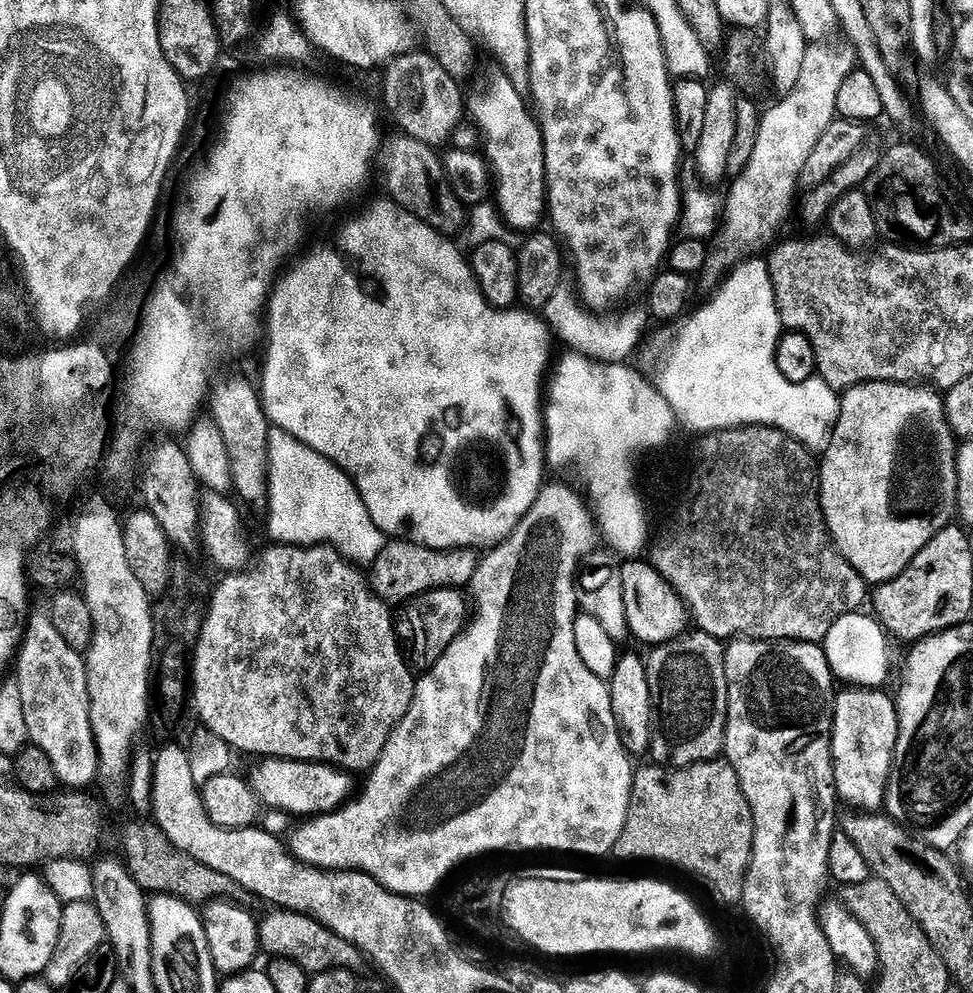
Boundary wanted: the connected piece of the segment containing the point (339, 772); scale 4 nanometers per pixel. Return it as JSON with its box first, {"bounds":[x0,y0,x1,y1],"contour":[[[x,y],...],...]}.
{"bounds":[250,758,353,818],"contour":[[[264,758],[257,764],[260,765],[253,770],[250,783],[256,799],[265,809],[281,808],[292,816],[311,818],[335,811],[353,795],[353,777],[334,764],[319,764],[313,760],[277,760],[275,758]]]}

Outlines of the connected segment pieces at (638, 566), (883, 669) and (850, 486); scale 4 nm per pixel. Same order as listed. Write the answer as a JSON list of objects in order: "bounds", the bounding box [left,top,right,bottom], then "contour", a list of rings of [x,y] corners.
[{"bounds":[620,558,688,646],"contour":[[[632,558],[621,563],[620,570],[624,590],[624,598],[621,600],[622,612],[624,610],[631,632],[640,641],[648,644],[647,646],[655,646],[672,640],[673,637],[679,635],[681,631],[687,629],[688,624],[686,624],[686,622],[688,623],[688,611],[687,605],[681,597],[677,595],[676,590],[671,583],[664,580],[651,563],[648,563],[647,561],[644,561],[644,563],[642,561],[643,560]]]},{"bounds":[822,610,892,689],"contour":[[[861,610],[838,617],[834,626],[830,626],[822,647],[837,681],[845,680],[845,685],[857,688],[883,689],[892,672],[892,652],[888,649],[890,637],[875,615],[868,613],[867,616],[866,613]]]},{"bounds":[818,382,932,586],"contour":[[[870,382],[850,388],[843,396],[848,404],[840,402],[840,415],[836,417],[830,432],[832,441],[824,452],[824,461],[818,464],[820,481],[820,508],[824,511],[824,527],[837,550],[858,570],[858,574],[869,586],[885,584],[898,574],[902,574],[914,562],[914,558],[932,541],[928,536],[928,524],[920,524],[920,515],[892,516],[888,512],[888,480],[892,480],[892,460],[896,460],[896,440],[903,438],[904,420],[920,408],[920,400],[928,390],[924,386],[903,384],[901,388],[884,388],[886,382]]]}]

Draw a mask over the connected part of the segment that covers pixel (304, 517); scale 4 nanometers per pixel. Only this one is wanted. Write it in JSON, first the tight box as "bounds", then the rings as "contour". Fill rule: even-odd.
{"bounds":[268,426,386,566],"contour":[[[272,426],[268,429],[268,532],[278,544],[330,544],[360,566],[371,566],[386,543],[384,531],[370,518],[360,492],[352,479],[332,460],[296,440],[288,432]]]}

